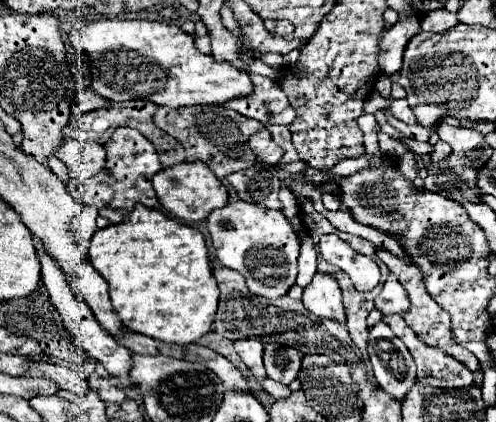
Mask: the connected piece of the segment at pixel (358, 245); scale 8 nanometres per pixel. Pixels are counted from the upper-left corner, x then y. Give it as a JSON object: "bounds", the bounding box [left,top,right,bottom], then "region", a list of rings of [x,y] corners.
{"bounds":[341,233,377,259],"region":[[[341,233],[341,239],[343,241],[347,241],[355,251],[359,251],[359,253],[365,253],[365,255],[369,255],[369,257],[373,257],[373,259],[377,259],[377,255],[375,255],[375,249],[373,249],[373,245],[369,243],[369,241],[365,241],[365,239],[361,239],[361,237],[353,237],[353,235],[345,235],[345,233]]]}

